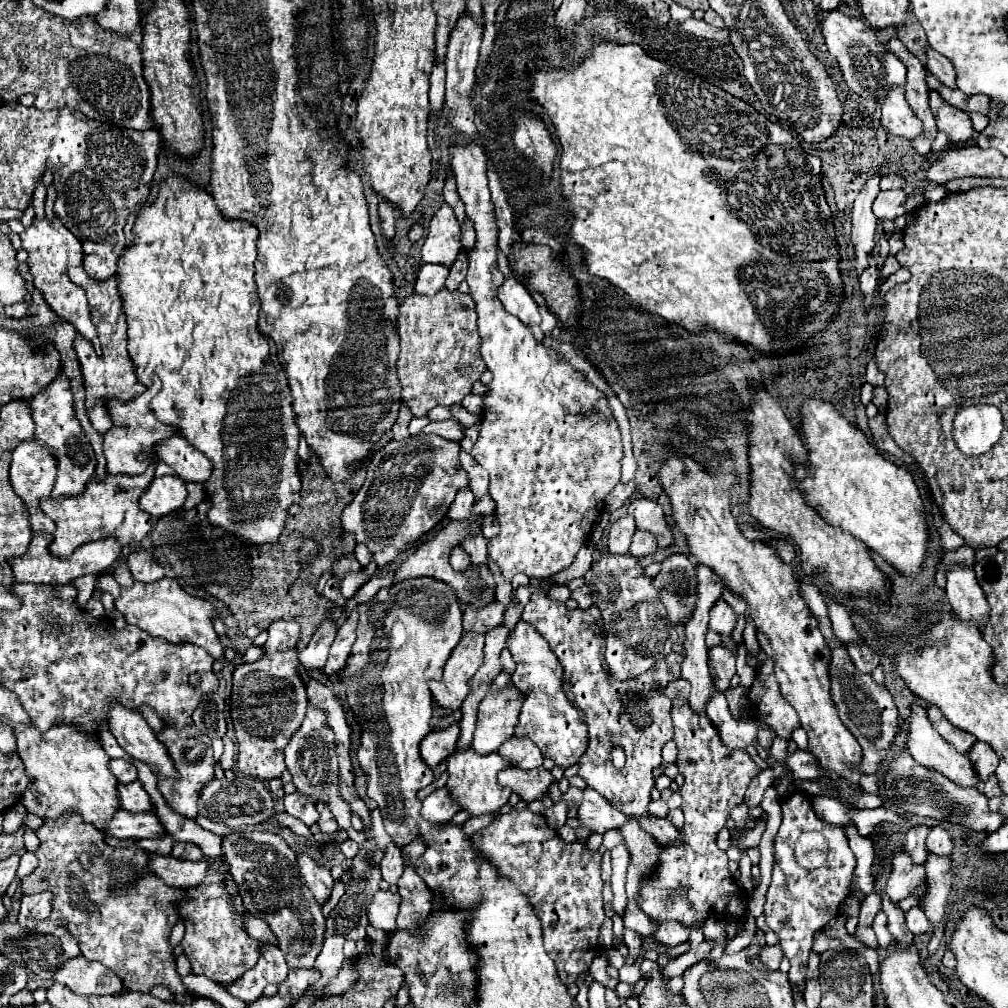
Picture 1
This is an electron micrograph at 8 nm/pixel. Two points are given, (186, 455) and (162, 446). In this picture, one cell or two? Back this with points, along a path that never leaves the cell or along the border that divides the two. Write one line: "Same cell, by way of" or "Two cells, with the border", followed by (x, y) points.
Same cell, by way of (188, 454), (183, 449)

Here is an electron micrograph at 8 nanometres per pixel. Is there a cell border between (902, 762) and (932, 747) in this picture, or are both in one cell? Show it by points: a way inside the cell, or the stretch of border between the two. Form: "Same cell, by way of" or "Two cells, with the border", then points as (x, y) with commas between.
Two cells, with the border (906, 747), (917, 763), (936, 769), (939, 773), (945, 774), (945, 777), (948, 777), (951, 781), (956, 782), (957, 785), (979, 786)

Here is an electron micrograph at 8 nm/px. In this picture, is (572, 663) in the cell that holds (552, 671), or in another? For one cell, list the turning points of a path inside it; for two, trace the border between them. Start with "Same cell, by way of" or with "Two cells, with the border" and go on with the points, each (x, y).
Two cells, with the border (540, 634), (549, 643), (559, 663), (563, 666), (563, 689), (569, 701), (572, 701), (574, 705)

